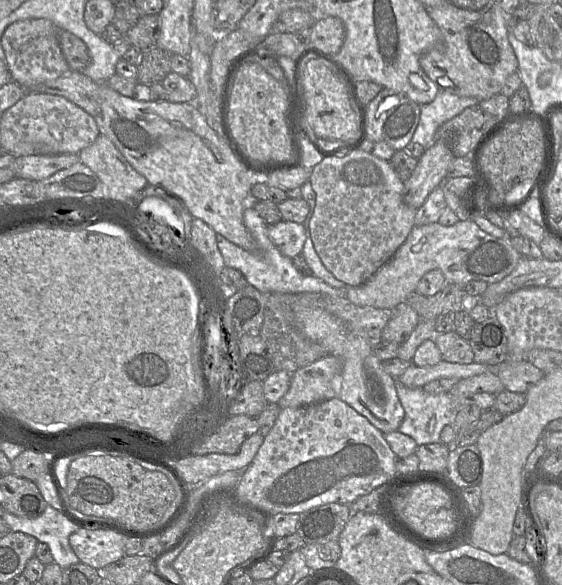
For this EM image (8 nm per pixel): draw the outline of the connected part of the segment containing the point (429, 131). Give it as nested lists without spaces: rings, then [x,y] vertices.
[[[438,91],[434,100],[420,105],[419,123],[411,141],[424,148],[435,140],[438,128],[448,120],[459,115],[468,107],[476,106],[479,100],[474,97],[462,97],[446,91]]]

